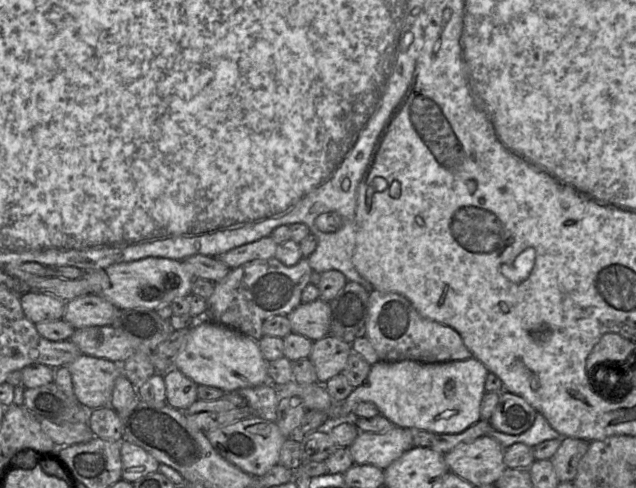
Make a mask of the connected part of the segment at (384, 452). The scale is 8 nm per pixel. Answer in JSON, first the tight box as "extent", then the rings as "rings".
{"extent":[348,426,425,470],"rings":[[[394,426],[392,429],[390,429],[389,431],[387,431],[385,433],[360,432],[358,434],[358,436],[356,437],[356,439],[354,440],[354,442],[348,447],[349,448],[349,451],[350,451],[350,454],[352,456],[352,459],[354,461],[354,464],[357,464],[357,465],[373,465],[373,466],[376,466],[376,467],[380,468],[381,470],[384,470],[393,461],[395,461],[400,456],[402,456],[406,451],[410,450],[411,448],[414,447],[414,443],[413,443],[414,431],[425,431],[425,430],[411,430],[409,428],[402,428],[402,427]]]}

